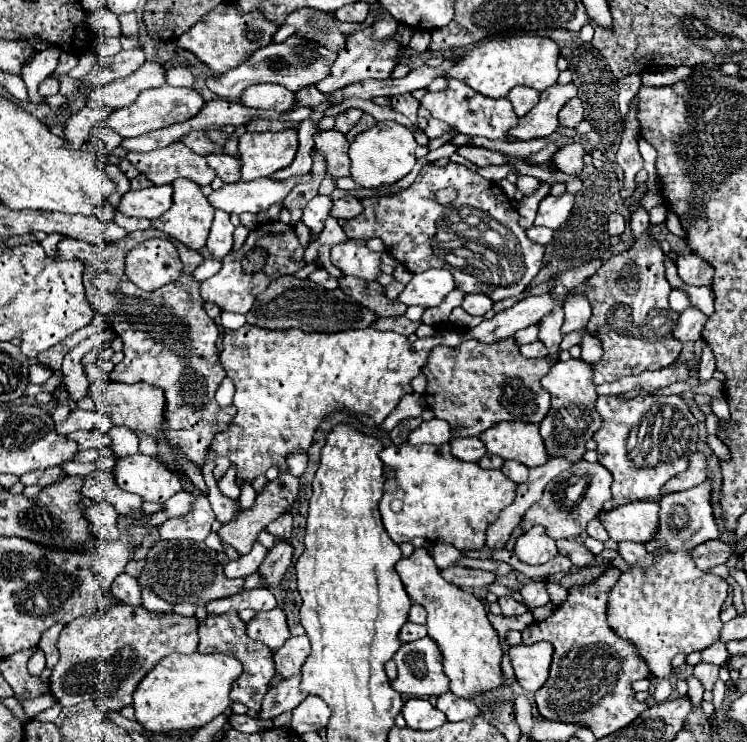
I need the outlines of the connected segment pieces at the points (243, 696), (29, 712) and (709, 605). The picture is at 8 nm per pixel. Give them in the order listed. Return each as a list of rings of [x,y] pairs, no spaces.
[[[223,613],[223,615],[207,615],[205,621],[199,623],[199,651],[201,653],[225,653],[243,663],[241,677],[233,683],[231,699],[247,705],[253,711],[261,709],[261,701],[269,689],[271,679],[275,677],[275,665],[273,665],[273,651],[267,645],[261,645],[253,641],[245,633],[245,621],[239,619],[237,613]]]
[[[45,695],[45,697],[39,697],[39,699],[31,699],[31,701],[25,701],[23,703],[23,709],[25,709],[25,715],[29,719],[33,719],[33,715],[45,711],[47,707],[53,707],[55,705],[55,699],[53,695]]]
[[[703,481],[689,491],[685,489],[661,497],[659,531],[655,539],[645,545],[645,549],[653,553],[657,547],[667,547],[669,555],[655,557],[655,565],[647,571],[631,567],[619,577],[617,585],[609,593],[609,625],[619,637],[625,637],[637,645],[639,655],[649,663],[649,669],[657,679],[671,675],[671,661],[677,653],[689,655],[713,645],[719,639],[723,625],[719,611],[727,597],[729,583],[717,575],[697,569],[689,557],[693,545],[719,539],[721,533],[713,515],[711,489],[713,483]]]

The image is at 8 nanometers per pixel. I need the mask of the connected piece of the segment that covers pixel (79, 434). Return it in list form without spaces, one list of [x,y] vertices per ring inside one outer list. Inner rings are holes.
[[[75,431],[67,435],[67,439],[73,439],[79,449],[91,449],[91,447],[109,447],[111,439],[107,433],[101,431]]]

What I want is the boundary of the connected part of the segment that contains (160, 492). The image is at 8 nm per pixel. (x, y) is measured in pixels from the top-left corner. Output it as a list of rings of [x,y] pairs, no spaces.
[[[139,453],[117,459],[113,473],[123,491],[137,493],[145,501],[165,503],[169,497],[181,491],[177,475],[149,455]]]

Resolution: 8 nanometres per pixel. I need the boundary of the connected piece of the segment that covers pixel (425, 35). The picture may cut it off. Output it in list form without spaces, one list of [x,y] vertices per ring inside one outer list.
[[[425,29],[423,31],[417,31],[413,35],[413,39],[409,41],[409,47],[415,49],[415,51],[427,51],[429,45],[431,45],[431,33],[425,31]]]

